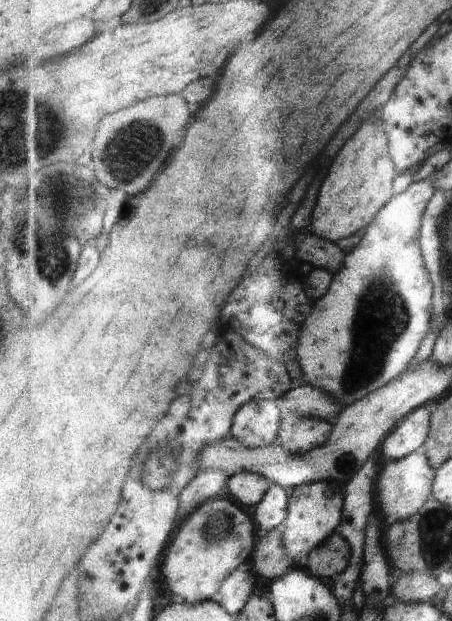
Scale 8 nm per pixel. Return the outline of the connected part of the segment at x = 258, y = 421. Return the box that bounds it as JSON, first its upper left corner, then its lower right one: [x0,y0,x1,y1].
[230,400,284,447]

